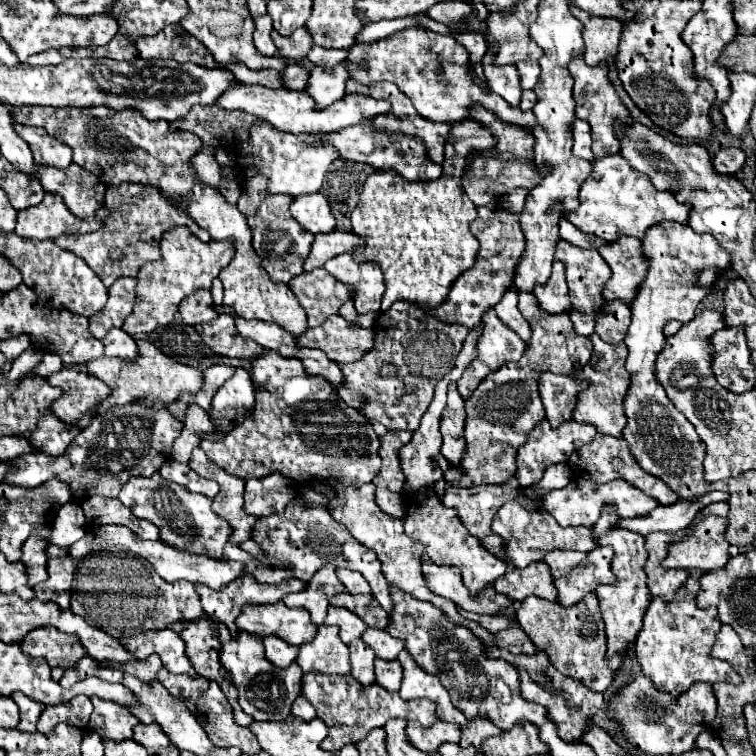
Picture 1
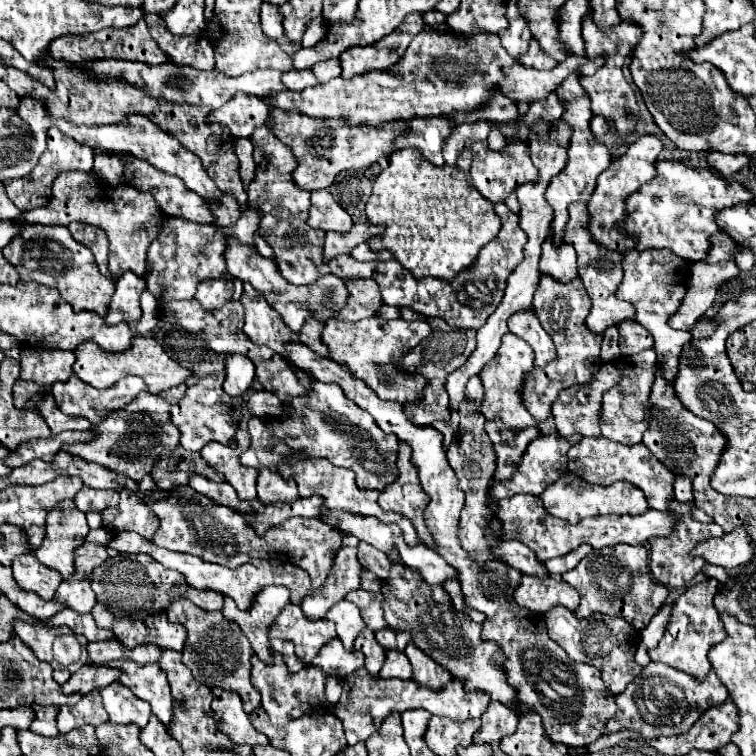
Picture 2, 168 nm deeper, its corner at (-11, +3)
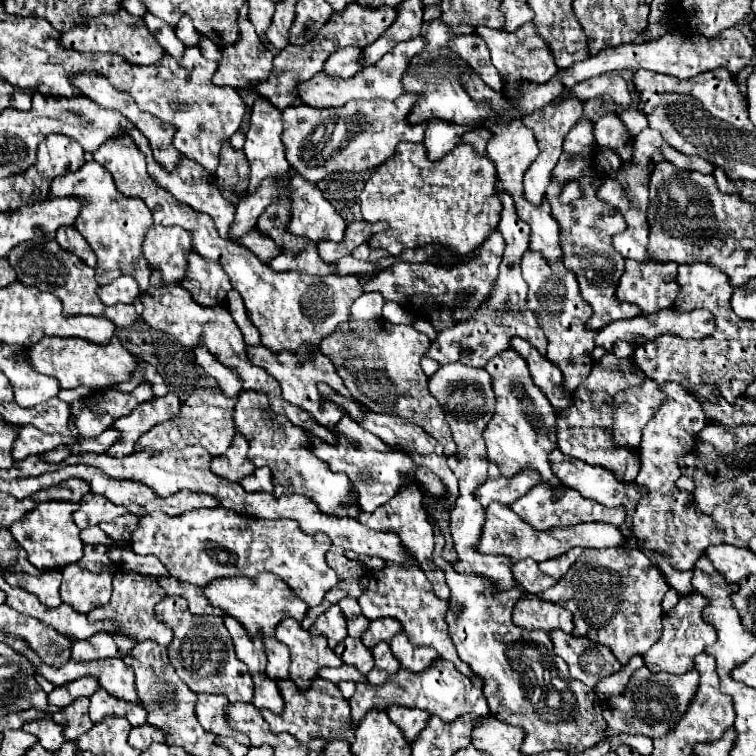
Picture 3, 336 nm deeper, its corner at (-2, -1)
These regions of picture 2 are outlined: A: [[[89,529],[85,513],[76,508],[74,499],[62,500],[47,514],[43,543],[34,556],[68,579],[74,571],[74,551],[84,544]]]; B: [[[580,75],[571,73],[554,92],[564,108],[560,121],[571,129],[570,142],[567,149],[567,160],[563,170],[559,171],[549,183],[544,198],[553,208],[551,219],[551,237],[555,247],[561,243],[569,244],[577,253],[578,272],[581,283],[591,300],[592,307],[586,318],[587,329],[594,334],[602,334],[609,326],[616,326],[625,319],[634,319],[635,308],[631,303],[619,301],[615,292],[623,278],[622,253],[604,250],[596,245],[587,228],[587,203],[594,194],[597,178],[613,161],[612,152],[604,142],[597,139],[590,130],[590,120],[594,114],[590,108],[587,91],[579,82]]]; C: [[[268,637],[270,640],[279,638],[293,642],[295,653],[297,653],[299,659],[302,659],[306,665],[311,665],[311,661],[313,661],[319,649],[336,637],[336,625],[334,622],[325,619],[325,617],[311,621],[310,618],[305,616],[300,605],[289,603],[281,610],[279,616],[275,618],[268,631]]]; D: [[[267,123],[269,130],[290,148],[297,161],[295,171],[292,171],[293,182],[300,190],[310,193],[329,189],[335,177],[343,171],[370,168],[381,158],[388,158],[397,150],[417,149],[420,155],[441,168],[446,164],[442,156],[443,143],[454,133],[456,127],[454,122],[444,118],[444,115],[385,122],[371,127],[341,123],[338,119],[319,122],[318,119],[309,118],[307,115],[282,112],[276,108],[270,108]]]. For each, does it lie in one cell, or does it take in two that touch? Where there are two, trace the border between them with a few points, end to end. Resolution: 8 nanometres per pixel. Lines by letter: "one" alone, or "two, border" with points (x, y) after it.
A: one
B: two, border (585, 201), (578, 200), (568, 206), (568, 218), (563, 228), (562, 242)
C: one
D: two, border (406, 121), (408, 131), (393, 143), (394, 150)

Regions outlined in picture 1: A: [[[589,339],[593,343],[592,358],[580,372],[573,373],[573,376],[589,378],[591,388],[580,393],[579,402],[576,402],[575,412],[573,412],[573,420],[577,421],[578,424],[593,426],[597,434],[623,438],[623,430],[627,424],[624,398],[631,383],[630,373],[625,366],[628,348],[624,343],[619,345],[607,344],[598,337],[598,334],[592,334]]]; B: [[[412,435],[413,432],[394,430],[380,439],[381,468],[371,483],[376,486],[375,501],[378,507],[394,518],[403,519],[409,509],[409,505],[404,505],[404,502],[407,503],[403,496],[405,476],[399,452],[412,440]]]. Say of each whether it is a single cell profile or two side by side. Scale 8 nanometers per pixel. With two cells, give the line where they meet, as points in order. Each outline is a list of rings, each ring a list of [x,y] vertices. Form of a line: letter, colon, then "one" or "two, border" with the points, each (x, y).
A: one
B: one

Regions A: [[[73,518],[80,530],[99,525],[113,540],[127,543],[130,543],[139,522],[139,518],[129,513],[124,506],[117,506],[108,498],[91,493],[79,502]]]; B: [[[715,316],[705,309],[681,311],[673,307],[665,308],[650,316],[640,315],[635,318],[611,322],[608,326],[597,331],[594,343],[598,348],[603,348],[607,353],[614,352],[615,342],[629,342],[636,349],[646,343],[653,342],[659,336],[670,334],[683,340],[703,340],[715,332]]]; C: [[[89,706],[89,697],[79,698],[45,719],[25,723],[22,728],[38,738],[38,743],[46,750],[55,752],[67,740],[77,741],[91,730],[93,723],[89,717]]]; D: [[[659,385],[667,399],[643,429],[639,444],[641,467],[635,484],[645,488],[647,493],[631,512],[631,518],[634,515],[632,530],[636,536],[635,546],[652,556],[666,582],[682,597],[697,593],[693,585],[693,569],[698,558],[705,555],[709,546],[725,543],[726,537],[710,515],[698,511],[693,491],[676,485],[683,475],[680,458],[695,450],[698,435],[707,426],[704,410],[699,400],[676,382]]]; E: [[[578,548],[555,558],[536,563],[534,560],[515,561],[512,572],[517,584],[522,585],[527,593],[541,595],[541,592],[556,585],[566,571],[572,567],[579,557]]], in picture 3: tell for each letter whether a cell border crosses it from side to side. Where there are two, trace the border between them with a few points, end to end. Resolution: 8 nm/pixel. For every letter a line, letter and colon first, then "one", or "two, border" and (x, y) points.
A: two, border (128, 513), (117, 515), (110, 521), (104, 521), (99, 525)
B: one
C: two, border (49, 716), (62, 727), (63, 735), (67, 739)
D: two, border (650, 554), (661, 552), (675, 569), (692, 571)
E: two, border (538, 563), (537, 566), (544, 573), (559, 578)

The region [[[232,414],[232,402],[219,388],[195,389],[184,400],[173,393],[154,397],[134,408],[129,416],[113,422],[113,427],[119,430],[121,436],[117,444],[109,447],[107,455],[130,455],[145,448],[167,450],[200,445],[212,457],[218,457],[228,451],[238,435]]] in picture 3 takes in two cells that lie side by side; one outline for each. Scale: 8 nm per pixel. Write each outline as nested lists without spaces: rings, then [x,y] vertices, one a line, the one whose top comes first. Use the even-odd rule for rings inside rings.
[[[219,388],[195,389],[190,393],[189,397],[182,400],[177,417],[167,422],[156,424],[152,429],[141,434],[134,446],[135,451],[139,452],[145,448],[167,450],[174,449],[175,447],[200,445],[212,457],[218,457],[218,455],[228,451],[233,440],[238,435],[232,414],[232,402]]]
[[[173,393],[154,397],[148,402],[134,408],[129,416],[118,418],[113,427],[121,436],[117,444],[109,447],[107,455],[123,456],[135,452],[134,446],[141,434],[156,426],[177,417],[182,400]]]

